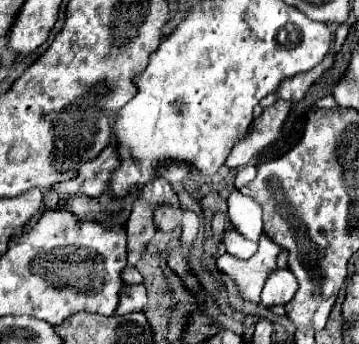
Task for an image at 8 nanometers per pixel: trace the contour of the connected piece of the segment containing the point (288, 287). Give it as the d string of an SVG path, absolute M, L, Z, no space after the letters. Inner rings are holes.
M274 269L262 289L262 305L284 305L296 293L296 277L288 269Z

